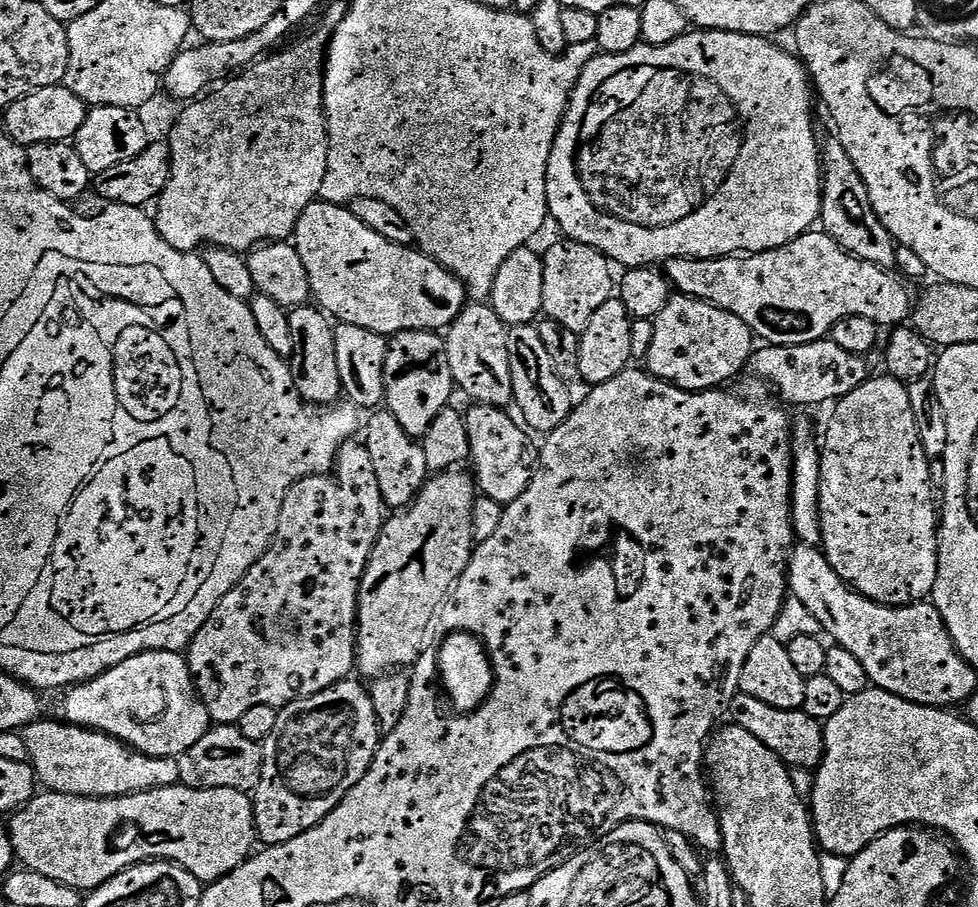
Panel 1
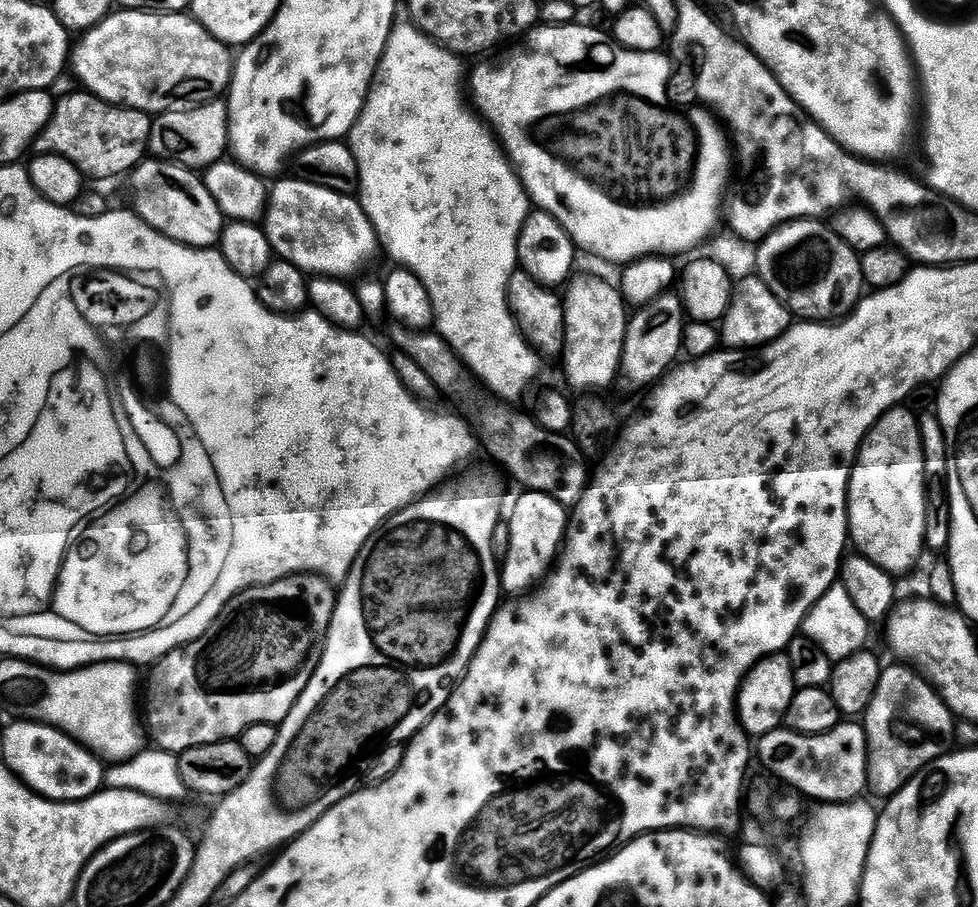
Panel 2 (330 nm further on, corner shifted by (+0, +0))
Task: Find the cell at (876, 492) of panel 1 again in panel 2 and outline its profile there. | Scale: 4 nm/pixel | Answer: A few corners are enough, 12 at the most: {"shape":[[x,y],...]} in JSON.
{"shape":[[889,410],[848,483],[855,551],[899,578],[926,552],[915,411]]}

